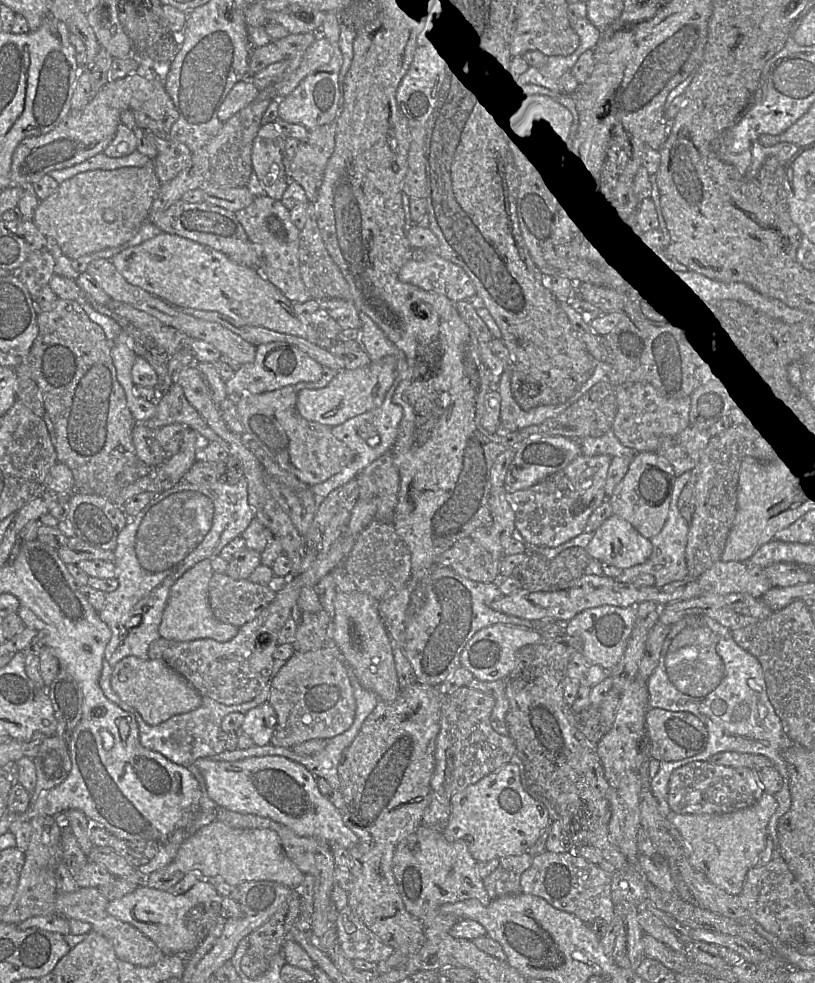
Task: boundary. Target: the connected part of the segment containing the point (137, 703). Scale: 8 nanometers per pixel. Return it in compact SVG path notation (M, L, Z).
M127 656L118 662L111 675L111 687L119 698L135 708L149 725L158 725L170 717L200 707L202 696L188 681L161 659L142 660Z

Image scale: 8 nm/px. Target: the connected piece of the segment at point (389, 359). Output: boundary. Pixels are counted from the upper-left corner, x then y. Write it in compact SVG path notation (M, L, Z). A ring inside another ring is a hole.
M385 356L363 367L338 371L327 386L320 389L304 388L298 392L296 408L303 418L332 428L380 407L397 376L397 361L394 356Z

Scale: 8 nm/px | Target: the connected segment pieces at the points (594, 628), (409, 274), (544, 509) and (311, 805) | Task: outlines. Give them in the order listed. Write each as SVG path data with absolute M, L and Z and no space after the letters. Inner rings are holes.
M603 605L586 609L565 623L565 632L582 639L581 653L588 663L611 671L621 660L636 623L636 606Z
M435 253L411 258L399 271L400 281L446 296L452 302L466 301L477 294L467 273Z
M580 454L564 469L537 484L509 493L515 513L515 529L533 546L557 547L585 531L592 512L607 499L605 484L612 457Z
M267 755L231 762L199 758L193 765L204 777L209 798L219 807L238 813L270 818L285 825L297 836L313 837L327 845L338 843L350 850L359 843L356 834L345 825L340 810L319 791L317 777L298 762L284 756Z

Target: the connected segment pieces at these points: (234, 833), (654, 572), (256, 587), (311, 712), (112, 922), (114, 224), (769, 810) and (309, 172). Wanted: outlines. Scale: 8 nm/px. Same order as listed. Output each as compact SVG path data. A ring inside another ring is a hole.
M217 820L189 835L170 864L148 875L147 886L169 890L192 871L200 873L204 878L220 876L233 886L245 881L268 880L296 889L305 877L286 855L275 831L266 828L232 828Z
M686 471L679 477L675 478L666 522L662 530L656 536L650 539L653 546L650 557L643 563L623 569L622 573L618 577L614 578L615 580L619 582L632 583L634 578L636 578L638 575L650 574L655 578L654 586L663 587L665 584L680 581L686 578L688 575L688 570L685 560L685 549L687 545L689 528L686 520L679 512L678 498L690 477L691 471Z
M214 572L208 585L208 601L215 618L237 627L257 617L275 595L267 585L235 580L226 573Z
M326 647L294 652L273 677L267 701L277 714L270 743L292 748L311 739L330 739L353 723L356 701L347 665Z
M78 888L75 892L59 892L56 897L56 911L67 919L76 919L90 923L92 930L103 935L111 941L118 959L129 962L135 966L148 967L160 961L165 954L144 933L135 926L123 922L107 911L109 900L99 888Z
M153 161L143 167L85 171L63 181L54 194L41 201L33 221L43 235L57 242L68 258L76 260L105 248L118 247L131 240L148 220L161 186Z
M763 792L752 805L723 814L679 814L670 811L666 818L678 830L687 846L690 865L718 888L739 895L747 872L757 866L768 837L768 823L778 807L774 795Z
M336 122L318 126L309 130L306 141L302 141L296 155L292 160L285 156L284 162L290 179L297 182L306 192L308 202L315 203L318 199L319 190L323 183L325 170L336 144Z

